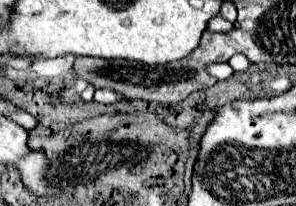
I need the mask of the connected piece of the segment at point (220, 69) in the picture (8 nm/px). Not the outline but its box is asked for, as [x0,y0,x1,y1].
[208,63,234,79]

